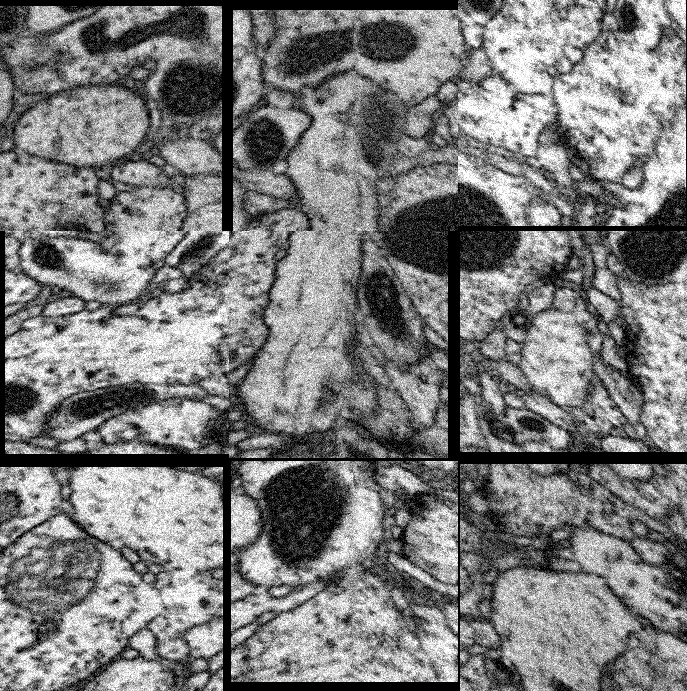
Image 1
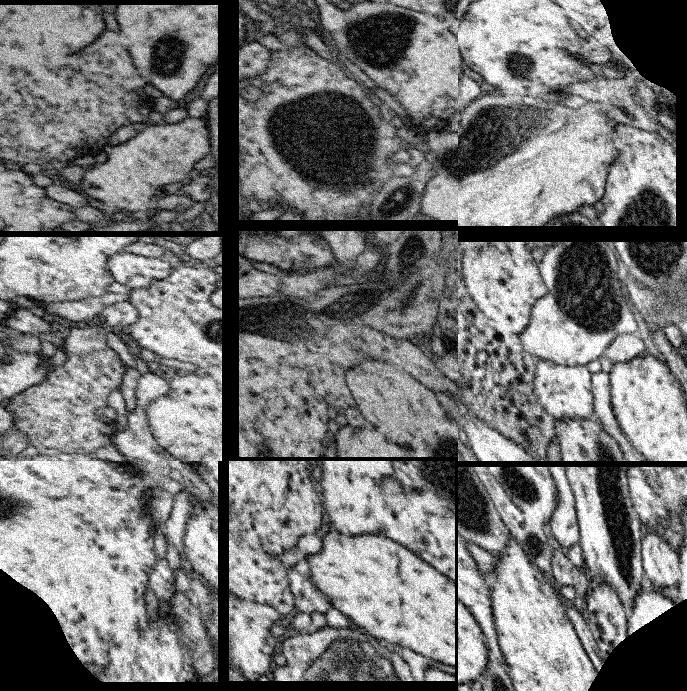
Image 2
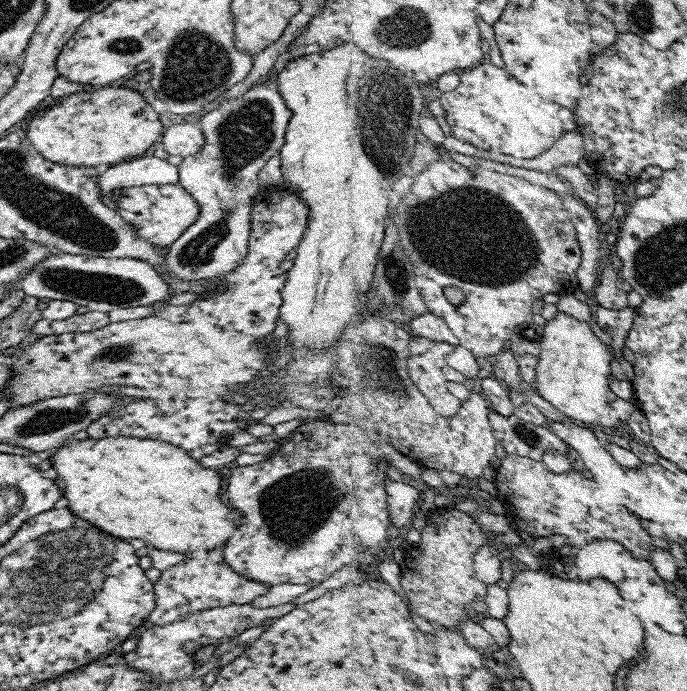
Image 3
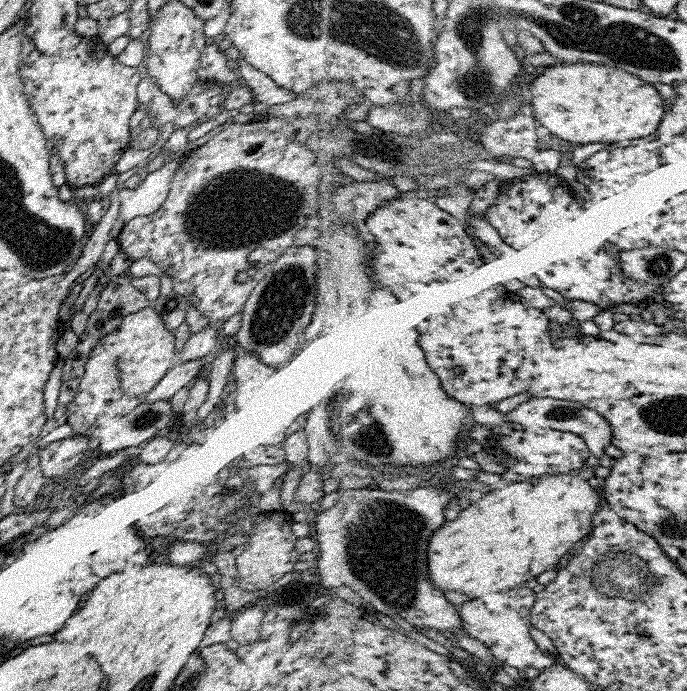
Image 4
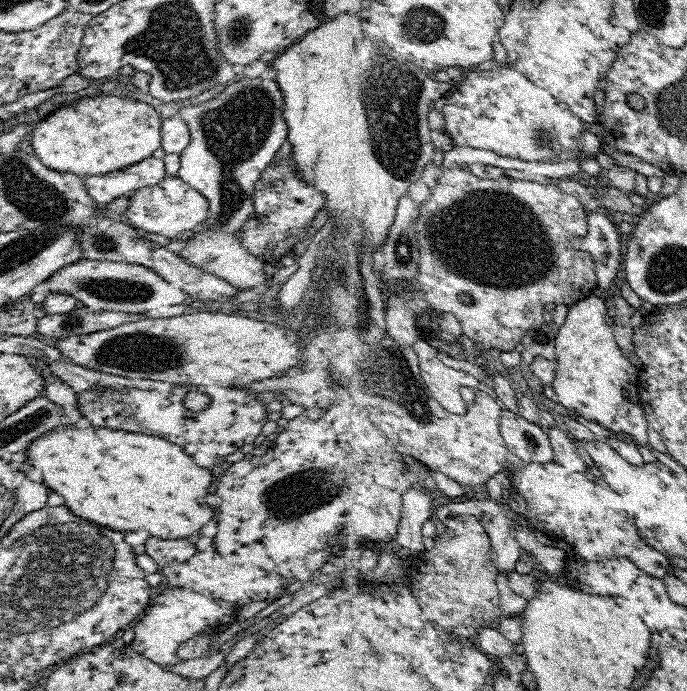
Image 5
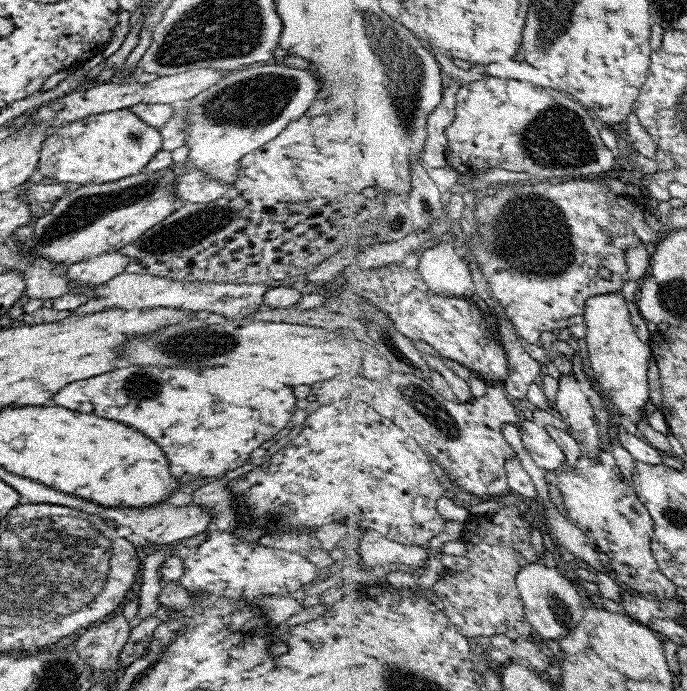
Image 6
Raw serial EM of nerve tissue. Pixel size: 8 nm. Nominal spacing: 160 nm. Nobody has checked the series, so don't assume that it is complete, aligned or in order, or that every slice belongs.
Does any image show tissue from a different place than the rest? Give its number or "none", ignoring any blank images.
none

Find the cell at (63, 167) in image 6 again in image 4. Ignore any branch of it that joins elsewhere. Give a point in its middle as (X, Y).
(595, 104)

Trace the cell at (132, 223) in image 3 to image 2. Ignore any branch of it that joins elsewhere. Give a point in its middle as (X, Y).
(563, 391)

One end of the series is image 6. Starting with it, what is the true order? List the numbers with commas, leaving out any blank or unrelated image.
6, 2, 5, 3, 1, 4

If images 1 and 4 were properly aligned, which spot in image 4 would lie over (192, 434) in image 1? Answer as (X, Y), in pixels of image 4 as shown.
(506, 454)

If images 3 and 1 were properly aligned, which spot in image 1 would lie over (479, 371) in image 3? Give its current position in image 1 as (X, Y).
(480, 362)

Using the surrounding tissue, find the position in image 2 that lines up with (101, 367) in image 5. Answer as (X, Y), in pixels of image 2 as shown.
(481, 551)

